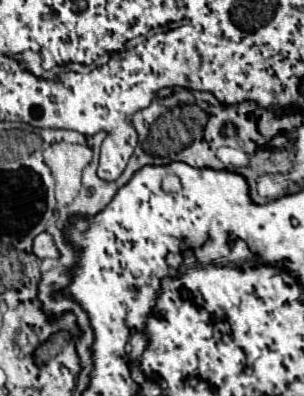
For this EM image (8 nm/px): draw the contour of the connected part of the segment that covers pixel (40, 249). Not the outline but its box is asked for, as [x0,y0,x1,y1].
[34,234,58,258]

